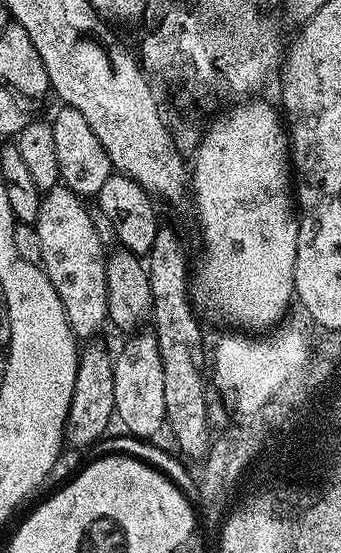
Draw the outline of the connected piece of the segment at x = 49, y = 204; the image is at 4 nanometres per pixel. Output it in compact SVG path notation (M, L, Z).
M59 184L41 196L35 224L38 244L42 247L40 265L54 291L58 291L58 299L62 299L62 307L72 332L80 339L95 338L92 336L108 321L108 258L88 210L89 206L81 198Z

